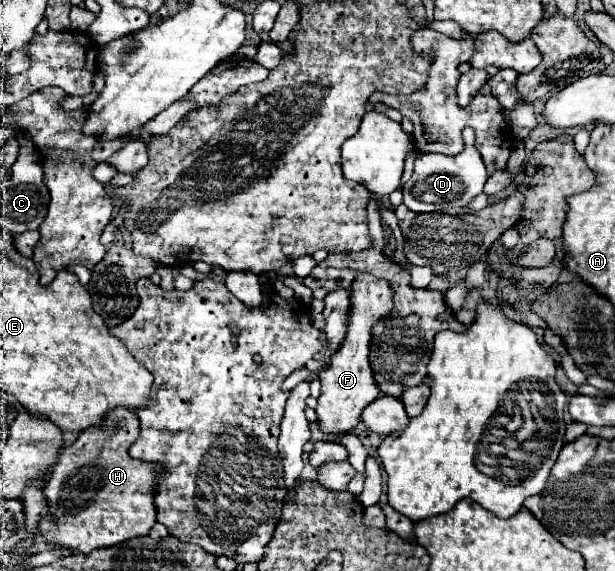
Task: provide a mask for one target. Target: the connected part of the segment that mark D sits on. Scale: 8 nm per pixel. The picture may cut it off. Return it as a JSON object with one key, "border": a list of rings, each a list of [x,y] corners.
{"border":[[[466,146],[456,156],[444,154],[418,154],[412,178],[402,186],[404,204],[412,212],[444,212],[454,206],[466,206],[476,194],[482,192],[488,180],[486,166],[474,146]]]}

